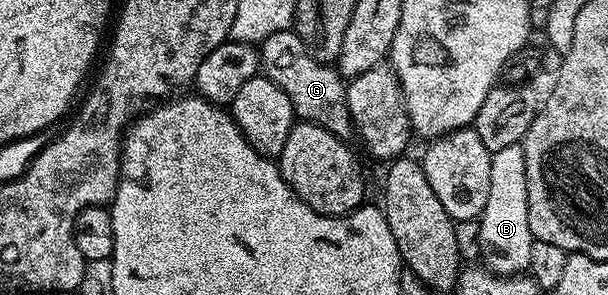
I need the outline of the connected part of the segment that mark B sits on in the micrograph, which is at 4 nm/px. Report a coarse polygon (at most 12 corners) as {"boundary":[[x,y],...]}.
{"boundary":[[520,144],[494,152],[477,220],[488,271],[529,265],[529,193]]}

